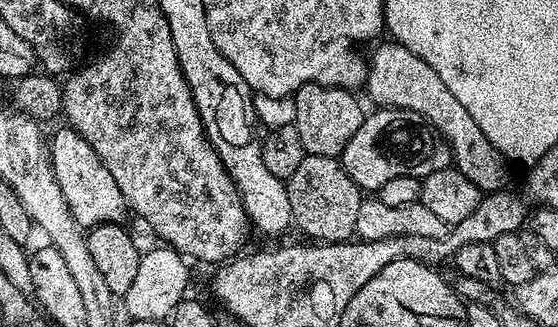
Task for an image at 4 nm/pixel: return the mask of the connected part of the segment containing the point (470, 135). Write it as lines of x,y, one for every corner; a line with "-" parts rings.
379,42
373,48
375,51
368,55
364,91
370,94
374,105
382,109
411,111
422,116
444,140
452,156
453,166
468,181
472,181
472,185
476,185
483,193
503,190
507,186
507,160
498,152
497,147
490,144
490,139
484,137
482,125
468,117
468,109
464,109
464,105
460,105
456,97
452,97
448,85
440,81
432,65
428,65
420,57
416,57
416,53
396,42
385,42

